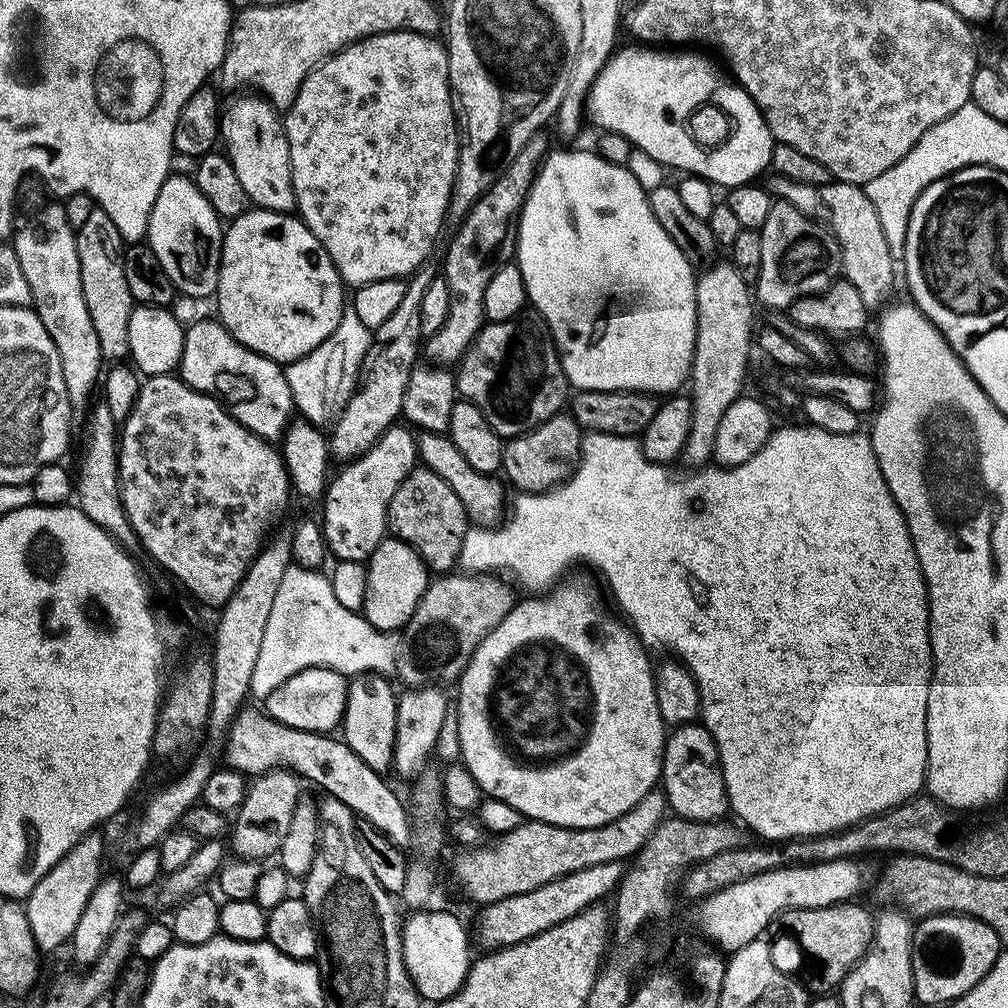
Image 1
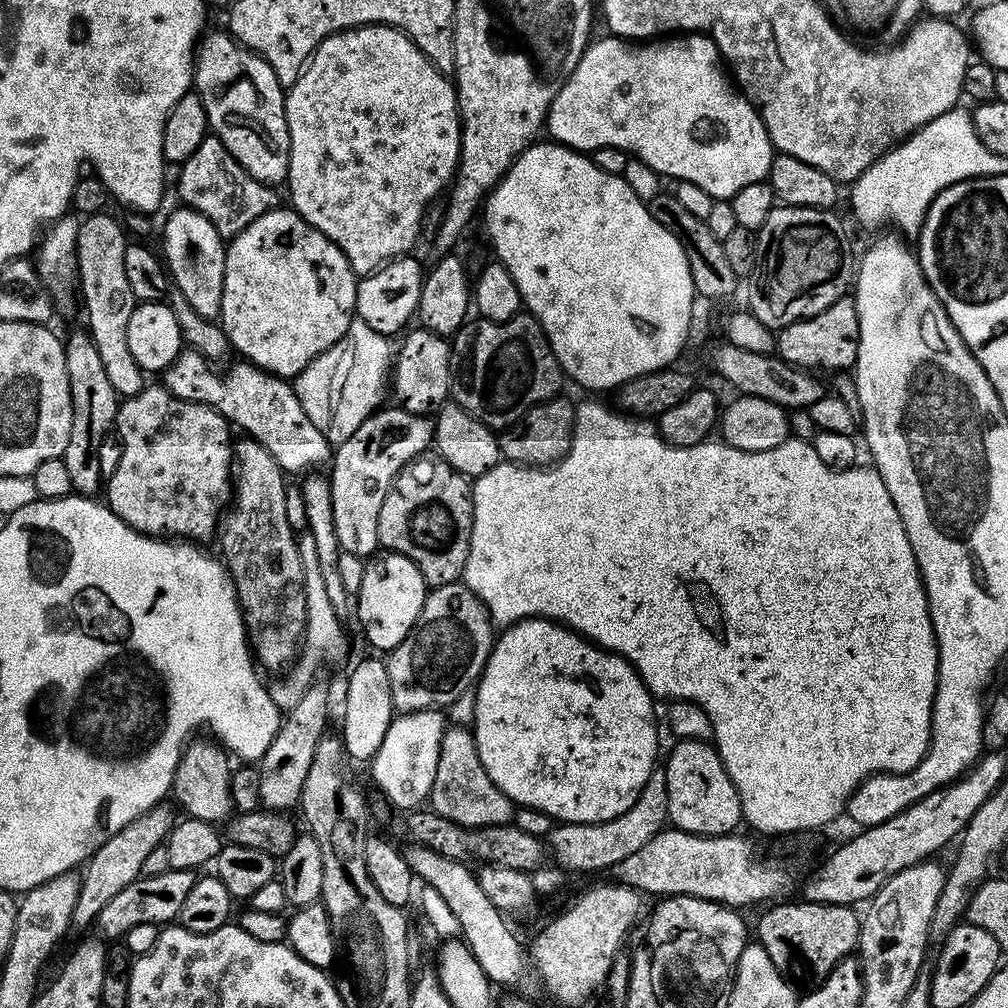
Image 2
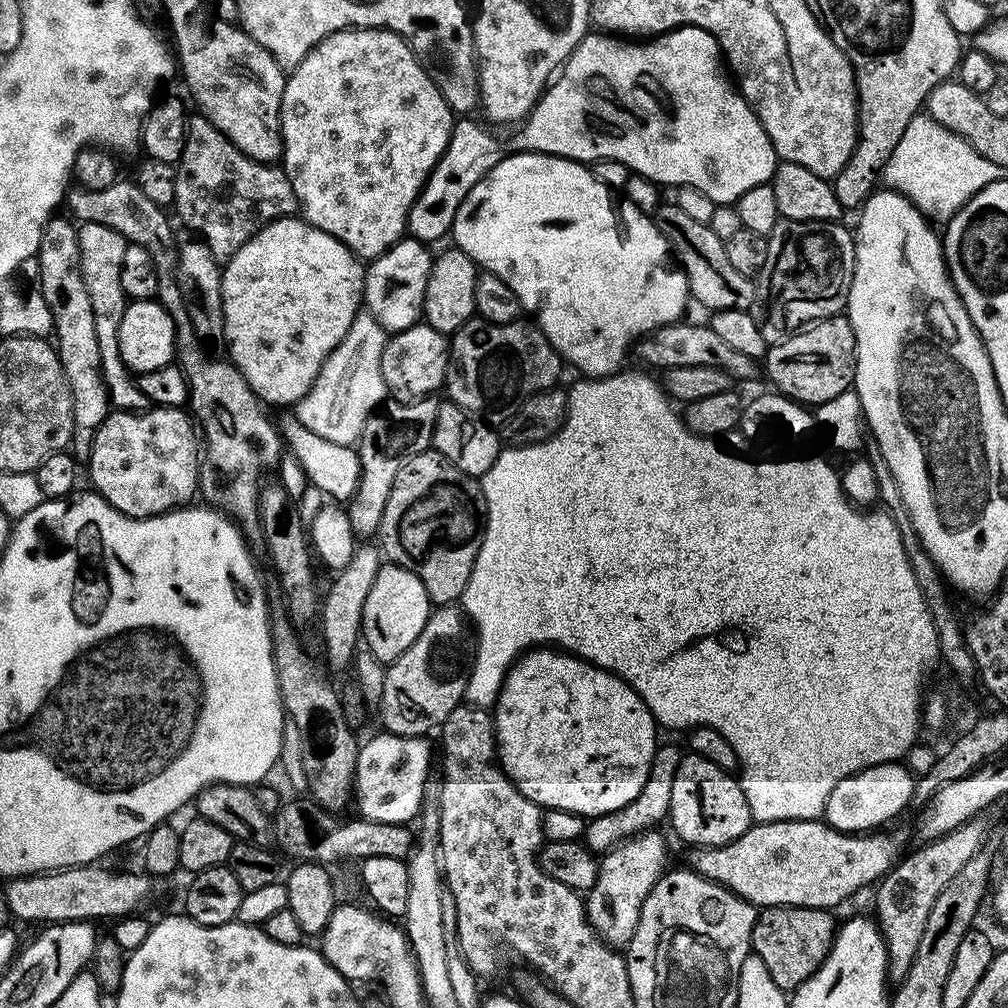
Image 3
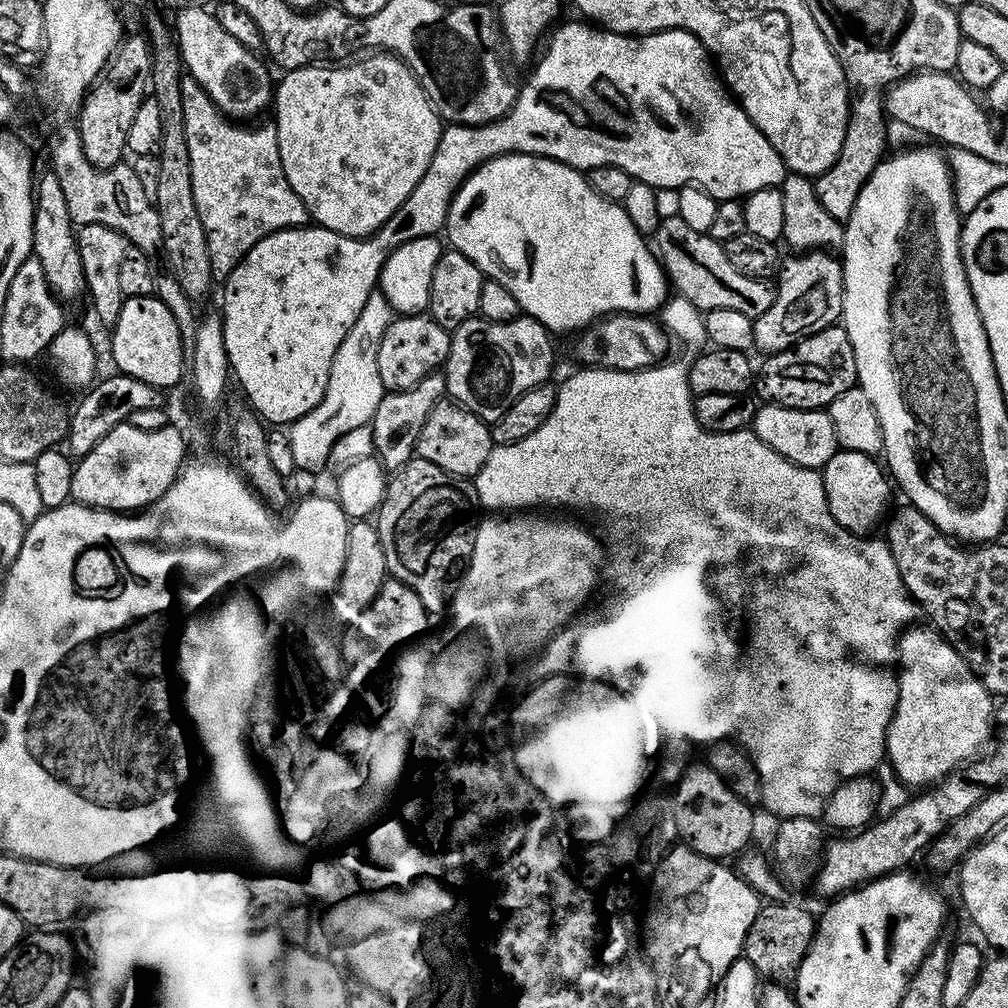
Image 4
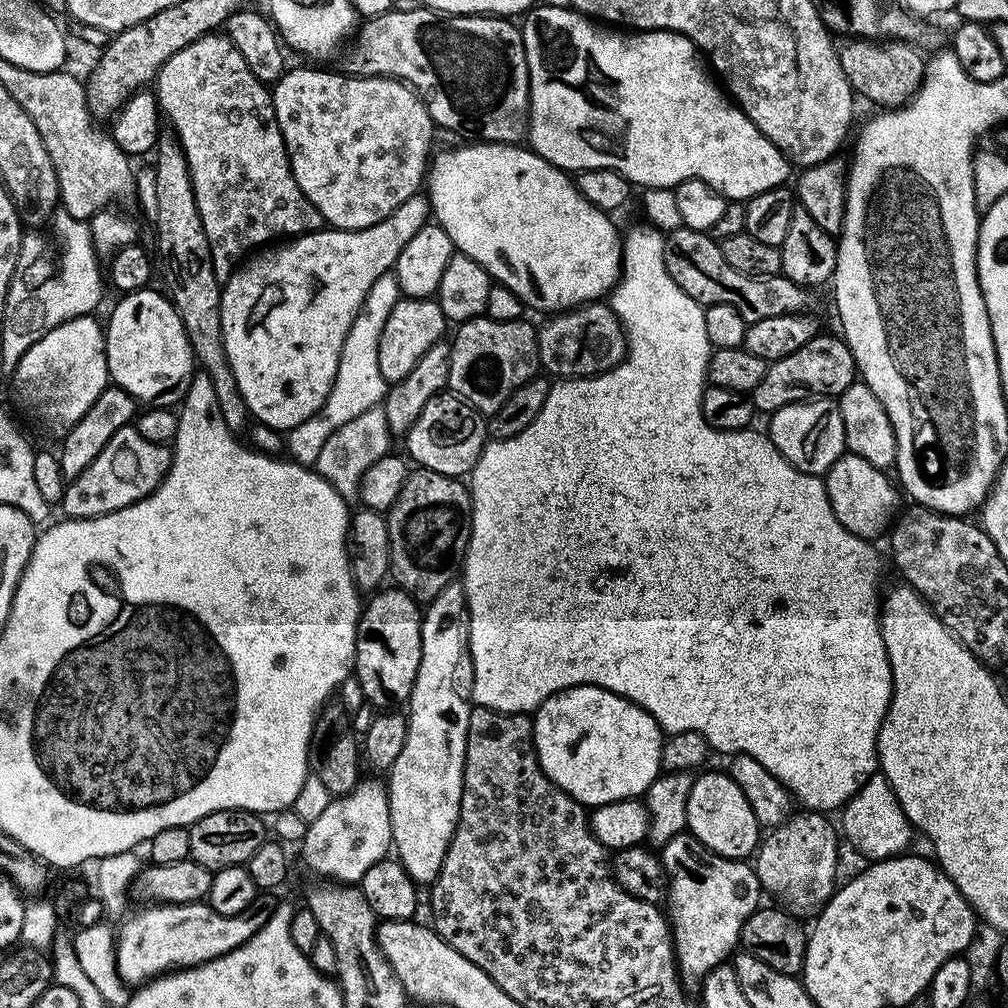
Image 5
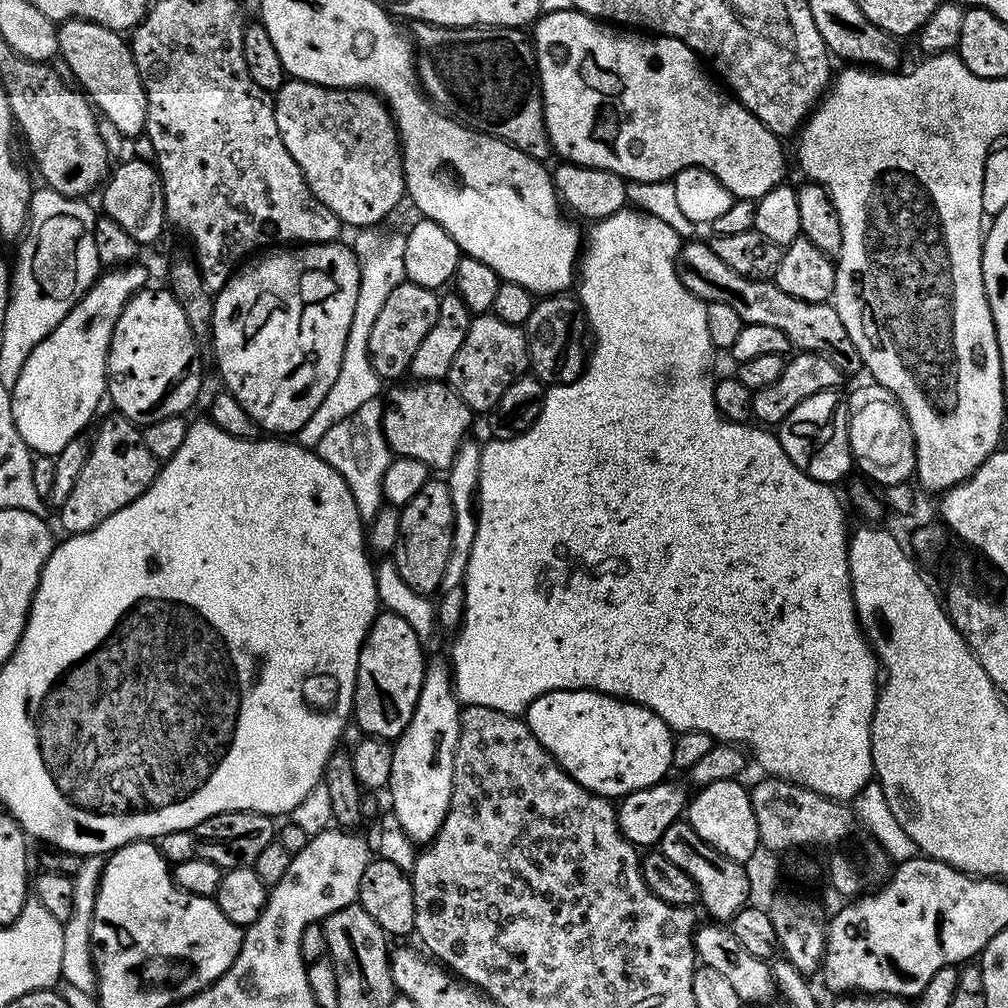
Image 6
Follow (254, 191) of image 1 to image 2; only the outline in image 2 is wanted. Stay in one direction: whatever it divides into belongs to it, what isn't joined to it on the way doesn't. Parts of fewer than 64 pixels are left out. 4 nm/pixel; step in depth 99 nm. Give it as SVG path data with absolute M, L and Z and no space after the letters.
M224 30L221 32L209 31L202 39L197 49L197 56L193 63L193 87L202 98L202 106L208 111L208 126L211 135L217 136L230 150L230 154L250 174L250 178L256 178L262 184L280 186L288 179L288 167L290 166L290 130L286 122L286 90L284 85L278 82L277 75L256 52L250 51Z

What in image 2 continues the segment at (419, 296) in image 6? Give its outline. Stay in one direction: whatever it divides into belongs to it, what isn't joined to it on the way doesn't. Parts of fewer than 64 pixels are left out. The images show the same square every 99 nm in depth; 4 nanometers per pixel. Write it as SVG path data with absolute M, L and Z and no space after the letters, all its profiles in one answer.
M419 326L413 327L404 338L400 348L398 344L394 352L394 363L390 368L390 392L396 395L395 403L402 410L410 414L431 417L450 400L452 350L449 341Z

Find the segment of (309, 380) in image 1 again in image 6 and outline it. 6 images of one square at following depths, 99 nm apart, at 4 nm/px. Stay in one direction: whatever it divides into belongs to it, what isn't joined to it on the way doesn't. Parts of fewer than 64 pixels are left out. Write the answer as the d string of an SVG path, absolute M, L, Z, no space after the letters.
M364 230L354 243L354 248L359 253L360 285L358 286L358 303L354 305L354 319L350 322L350 334L346 334L346 350L342 350L342 367L338 370L338 378L334 378L334 386L322 398L322 406L310 414L306 426L302 426L298 433L298 443L303 448L315 449L322 436L329 433L330 428L342 422L358 406L363 406L370 399L381 395L382 381L370 362L370 330L374 330L374 322L390 298L394 286L405 283L406 280L406 242L405 233L401 232L376 232L380 230Z

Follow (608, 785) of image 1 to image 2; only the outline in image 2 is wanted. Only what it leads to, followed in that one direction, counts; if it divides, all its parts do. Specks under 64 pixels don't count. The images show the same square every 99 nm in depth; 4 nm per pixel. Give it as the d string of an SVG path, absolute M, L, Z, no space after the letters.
M529 618L518 620L503 629L504 632L495 637L492 652L484 664L484 671L480 673L479 680L474 685L476 705L472 711L472 737L476 739L478 758L482 758L482 766L486 774L512 799L513 805L521 809L533 808L550 816L553 821L565 824L593 824L594 822L607 822L610 818L618 818L638 798L638 794L646 786L652 776L656 764L656 716L652 713L654 697L648 687L640 681L640 676L633 670L631 664L623 656L609 652L585 640L578 632L557 624L555 620L541 620Z

